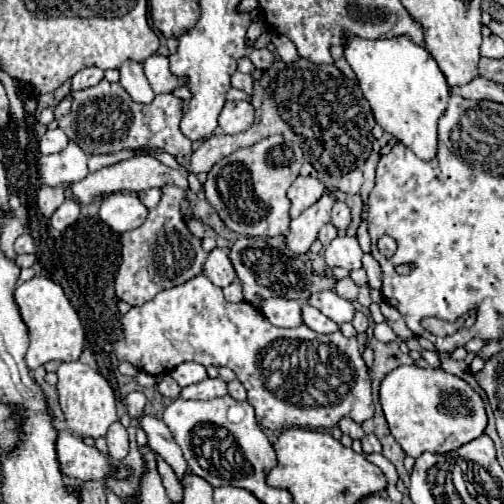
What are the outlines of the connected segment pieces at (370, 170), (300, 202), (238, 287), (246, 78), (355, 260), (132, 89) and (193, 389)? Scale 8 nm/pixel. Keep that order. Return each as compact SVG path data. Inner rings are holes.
M372 152L370 156L368 156L368 160L362 164L362 174L364 174L364 184L362 184L362 192L360 192L360 196L362 196L362 200L364 200L364 204L366 204L366 200L368 200L368 194L370 194L370 190L374 188L374 168L376 168L376 164L378 164L378 156L380 156L380 152Z
M298 176L288 190L288 200L292 202L290 218L298 218L306 208L316 204L322 198L322 194L324 194L324 186L316 178Z
M236 280L236 282L232 282L230 286L226 286L226 288L224 288L224 298L226 298L228 302L240 302L240 300L242 300L242 284Z
M234 72L232 74L232 88L244 90L248 96L252 94L252 76L250 74L242 74L242 72Z
M338 236L324 248L324 258L330 268L340 266L346 270L362 268L362 250L358 246L358 240L352 236Z
M128 60L120 66L120 84L138 104L150 104L154 100L154 92L148 86L148 80L144 78L140 62Z
M206 378L198 384L192 384L192 386L186 386L182 388L182 398L188 398L188 400L212 400L212 398L218 398L218 396L226 396L228 394L228 384L220 378Z

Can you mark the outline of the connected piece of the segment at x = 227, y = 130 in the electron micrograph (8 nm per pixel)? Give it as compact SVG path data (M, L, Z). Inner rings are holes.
M242 100L242 102L226 102L220 118L218 118L218 126L222 126L224 134L238 134L248 130L248 126L252 126L254 120L254 108L250 102Z

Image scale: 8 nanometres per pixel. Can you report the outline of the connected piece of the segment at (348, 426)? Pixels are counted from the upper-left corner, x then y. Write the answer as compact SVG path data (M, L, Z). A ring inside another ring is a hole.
M342 418L340 422L338 422L338 428L342 430L342 434L346 434L346 436L350 436L352 440L362 440L364 438L364 430L362 430L362 426L360 424L356 424L356 422L352 422L350 418Z

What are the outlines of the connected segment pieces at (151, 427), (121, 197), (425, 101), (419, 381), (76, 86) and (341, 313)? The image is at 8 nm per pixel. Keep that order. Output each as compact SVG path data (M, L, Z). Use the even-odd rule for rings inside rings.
M142 414L138 422L148 436L148 446L174 470L178 482L182 484L182 478L192 472L188 462L184 462L184 456L180 454L180 446L176 446L176 440L172 438L172 432L164 424L164 420L158 418L156 414Z
M108 194L100 206L100 218L118 234L142 226L148 210L136 194Z
M344 34L344 58L356 72L364 98L370 102L372 114L384 132L396 136L418 158L432 160L436 156L436 122L446 110L450 89L434 56L414 44L408 36L386 40L368 40L356 34Z
M398 366L384 376L378 392L392 436L412 458L422 452L446 454L456 450L478 438L486 428L486 410L480 394L462 378L440 368Z
M84 68L72 78L72 90L84 90L90 86L96 86L104 78L104 72L100 68Z
M322 290L316 294L310 294L308 304L318 308L324 316L328 316L330 320L334 320L336 324L344 324L350 322L354 318L354 306L352 302L340 298L334 290Z

